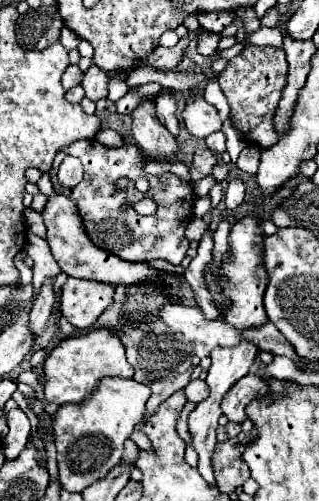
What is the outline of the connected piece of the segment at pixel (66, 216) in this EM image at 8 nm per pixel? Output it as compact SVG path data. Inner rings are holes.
M54 193L52 197L48 197L48 203L42 211L42 217L44 217L44 225L48 229L46 233L46 241L52 249L52 255L56 259L56 263L60 265L60 269L72 277L80 277L80 279L94 279L94 281L100 281L100 283L112 283L112 285L132 285L132 283L162 283L168 287L168 295L178 299L178 303L182 305L196 305L194 301L194 293L192 289L188 287L188 283L184 279L176 279L176 275L172 273L160 273L156 269L152 269L150 265L146 263L128 263L100 247L96 247L86 231L84 231L84 225L82 225L82 219L78 215L78 209L76 209L76 203L72 203L70 197L66 195L60 195L60 193Z

